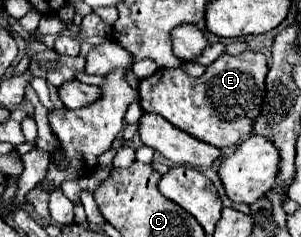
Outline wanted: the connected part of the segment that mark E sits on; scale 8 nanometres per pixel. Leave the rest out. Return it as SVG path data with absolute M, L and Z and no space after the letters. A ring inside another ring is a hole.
M245 51L241 55L223 53L201 77L191 77L181 67L157 69L139 83L141 107L143 111L165 117L181 131L205 143L231 147L237 145L241 137L251 135L251 125L255 123L255 117L261 115L267 69L267 57L255 51Z

